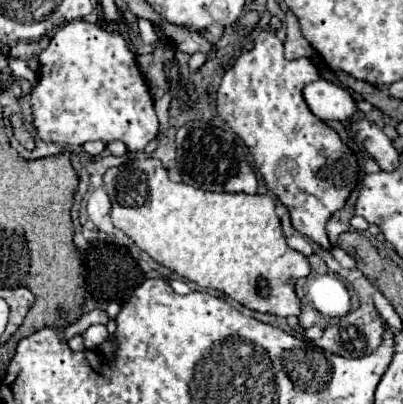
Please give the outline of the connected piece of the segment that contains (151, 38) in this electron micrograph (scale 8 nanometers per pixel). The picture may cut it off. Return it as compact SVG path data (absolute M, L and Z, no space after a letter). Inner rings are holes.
M144 18L138 20L138 34L140 34L140 40L146 42L146 44L156 44L158 42L158 34L156 34L150 20L144 20Z

